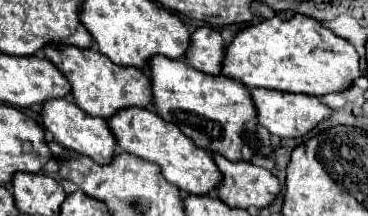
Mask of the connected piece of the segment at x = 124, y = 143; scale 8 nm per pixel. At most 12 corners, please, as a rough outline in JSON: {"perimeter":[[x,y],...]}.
{"perimeter":[[138,106],[108,118],[118,150],[188,194],[222,178],[178,126]]}

